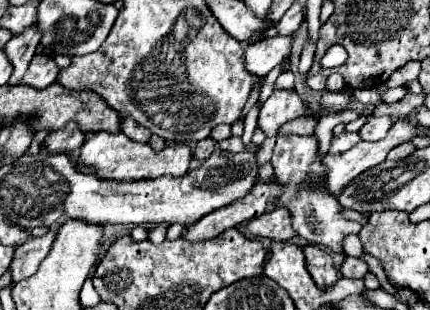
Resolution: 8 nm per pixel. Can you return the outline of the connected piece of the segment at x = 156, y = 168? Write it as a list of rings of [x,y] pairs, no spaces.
[[[98,131],[92,133],[86,143],[80,147],[78,163],[84,167],[92,167],[98,177],[108,177],[108,179],[156,179],[162,175],[168,177],[182,177],[188,171],[192,151],[188,145],[172,145],[164,147],[160,153],[156,153],[148,143],[136,143],[124,133],[108,133],[108,131]]]

